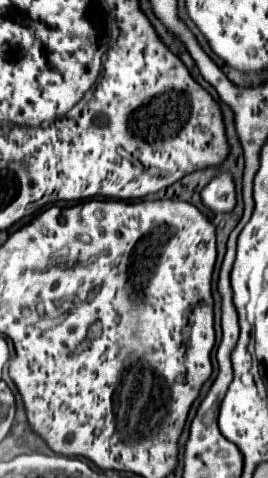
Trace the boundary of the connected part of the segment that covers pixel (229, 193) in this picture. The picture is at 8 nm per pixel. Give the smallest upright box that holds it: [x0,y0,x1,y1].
[201,171,236,211]

